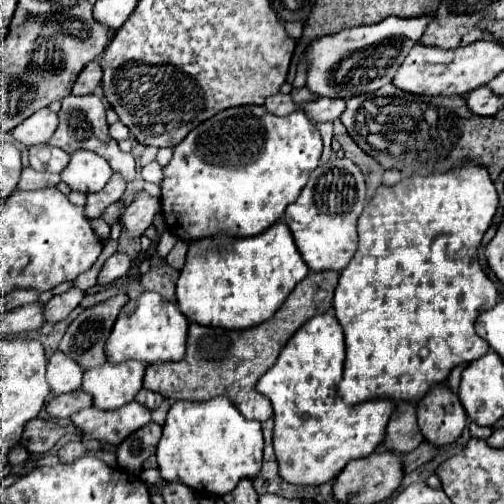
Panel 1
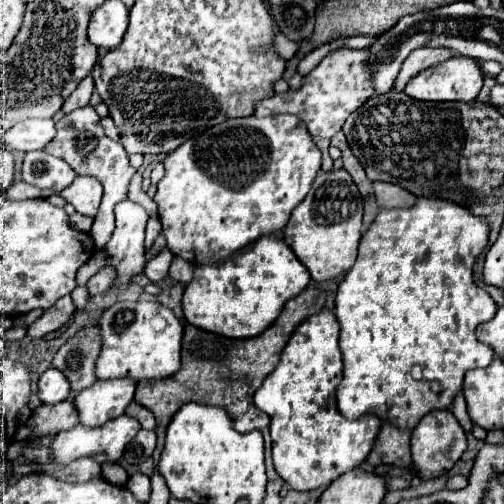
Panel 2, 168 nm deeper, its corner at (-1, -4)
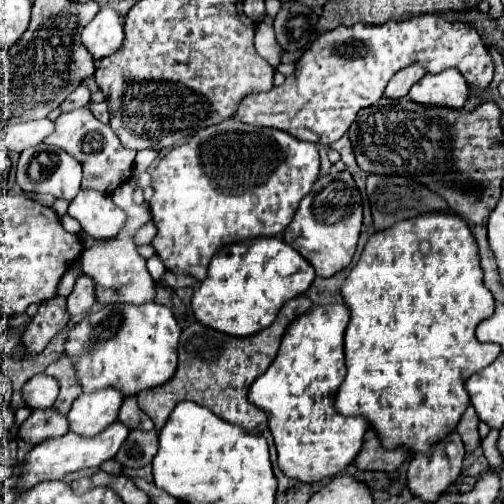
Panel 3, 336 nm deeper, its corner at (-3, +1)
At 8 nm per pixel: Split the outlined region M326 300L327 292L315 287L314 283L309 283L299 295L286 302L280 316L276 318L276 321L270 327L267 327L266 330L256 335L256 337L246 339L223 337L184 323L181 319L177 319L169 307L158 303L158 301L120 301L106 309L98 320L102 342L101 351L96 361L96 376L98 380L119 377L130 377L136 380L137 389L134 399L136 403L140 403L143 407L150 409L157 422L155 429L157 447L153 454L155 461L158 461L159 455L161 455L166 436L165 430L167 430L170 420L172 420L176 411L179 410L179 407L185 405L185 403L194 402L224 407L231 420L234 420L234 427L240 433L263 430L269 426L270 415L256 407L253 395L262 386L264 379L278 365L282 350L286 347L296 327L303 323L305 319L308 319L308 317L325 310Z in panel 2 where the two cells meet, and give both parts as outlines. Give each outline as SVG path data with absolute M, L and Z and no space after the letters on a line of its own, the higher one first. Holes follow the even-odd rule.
M309 283L299 295L289 299L282 308L280 316L256 337L234 339L209 333L194 325L185 323L181 345L181 366L174 375L164 379L144 379L137 382L134 399L152 411L157 427L157 447L153 454L155 461L159 460L165 442L165 430L170 420L185 403L198 403L224 407L234 427L240 433L252 430L263 430L269 426L270 415L260 411L254 404L253 395L264 379L274 371L280 361L280 355L296 327L315 313L325 310L327 292Z
M138 300L120 301L114 303L112 307L106 309L101 318L98 320L100 324L100 336L102 338L101 351L96 361L96 376L102 380L115 379L119 377L130 377L136 382L144 379L164 379L169 375L174 375L180 370L181 366L181 345L185 323L181 319L177 319L174 312L158 303L158 301Z

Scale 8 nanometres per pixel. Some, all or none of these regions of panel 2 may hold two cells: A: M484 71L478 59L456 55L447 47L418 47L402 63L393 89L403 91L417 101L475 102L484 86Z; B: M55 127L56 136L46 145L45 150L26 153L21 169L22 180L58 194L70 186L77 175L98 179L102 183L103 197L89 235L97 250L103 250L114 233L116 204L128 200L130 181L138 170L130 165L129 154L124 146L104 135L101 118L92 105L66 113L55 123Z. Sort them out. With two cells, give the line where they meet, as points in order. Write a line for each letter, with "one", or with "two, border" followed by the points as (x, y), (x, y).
A: two, border (455, 55), (417, 72), (407, 82), (403, 90)
B: two, border (44, 150), (61, 158), (77, 174)

